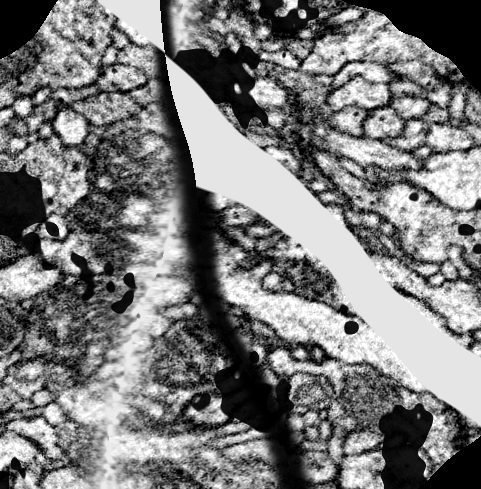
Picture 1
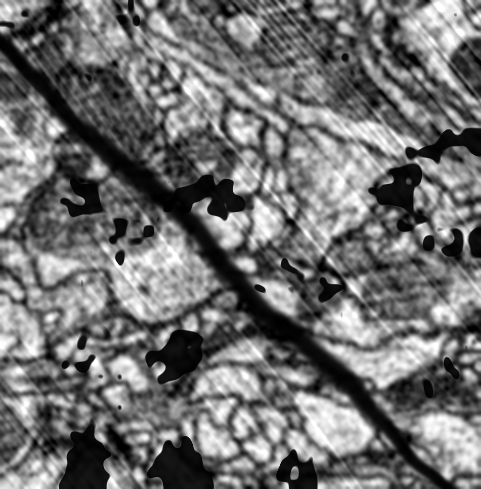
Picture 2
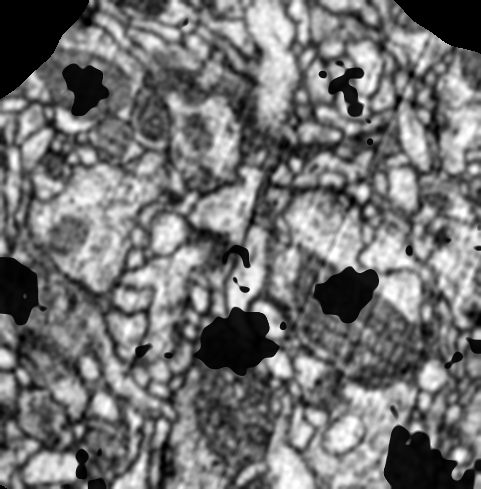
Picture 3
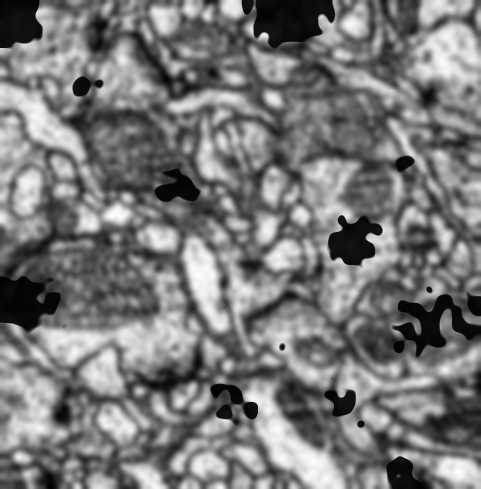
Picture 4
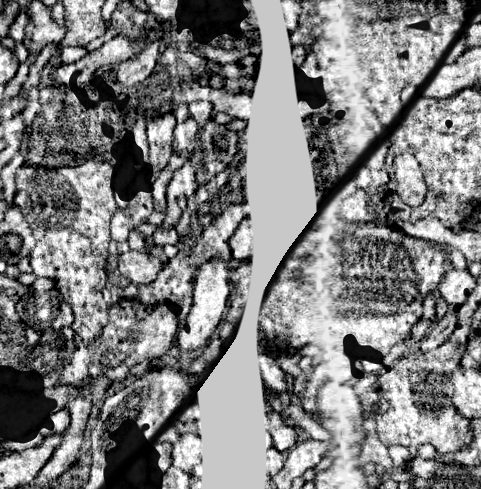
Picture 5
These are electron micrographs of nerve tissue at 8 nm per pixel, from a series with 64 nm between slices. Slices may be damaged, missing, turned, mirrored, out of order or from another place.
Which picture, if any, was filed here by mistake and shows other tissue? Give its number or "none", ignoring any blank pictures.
none

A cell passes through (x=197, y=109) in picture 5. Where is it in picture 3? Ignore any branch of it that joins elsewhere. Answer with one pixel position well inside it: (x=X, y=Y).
(x=179, y=363)

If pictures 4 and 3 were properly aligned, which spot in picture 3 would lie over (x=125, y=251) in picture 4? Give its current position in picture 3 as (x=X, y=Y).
(x=298, y=329)

